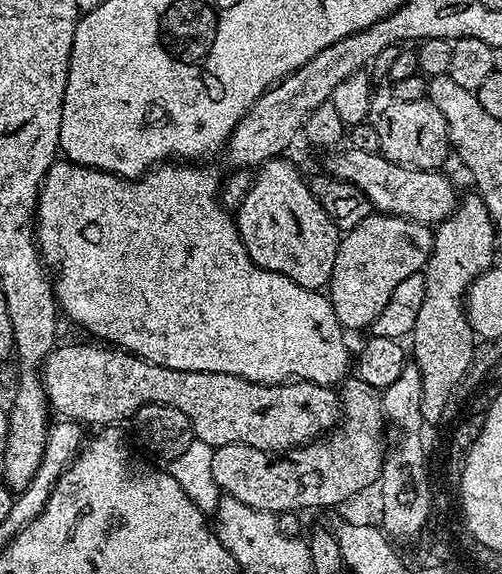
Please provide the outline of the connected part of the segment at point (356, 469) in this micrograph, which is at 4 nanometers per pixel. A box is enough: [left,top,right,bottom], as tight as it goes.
[214,375,386,515]

